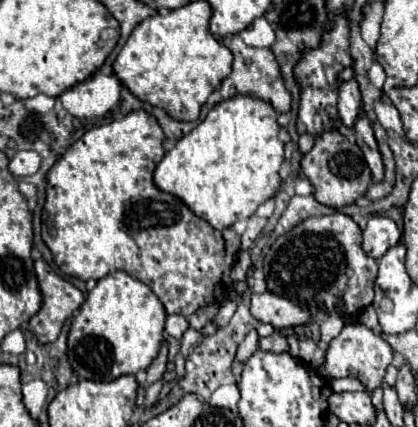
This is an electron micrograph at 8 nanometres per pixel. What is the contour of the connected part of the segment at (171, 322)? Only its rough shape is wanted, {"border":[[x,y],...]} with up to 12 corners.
{"border":[[172,314],[166,318],[164,332],[182,340],[182,332],[188,328],[184,316]]}

